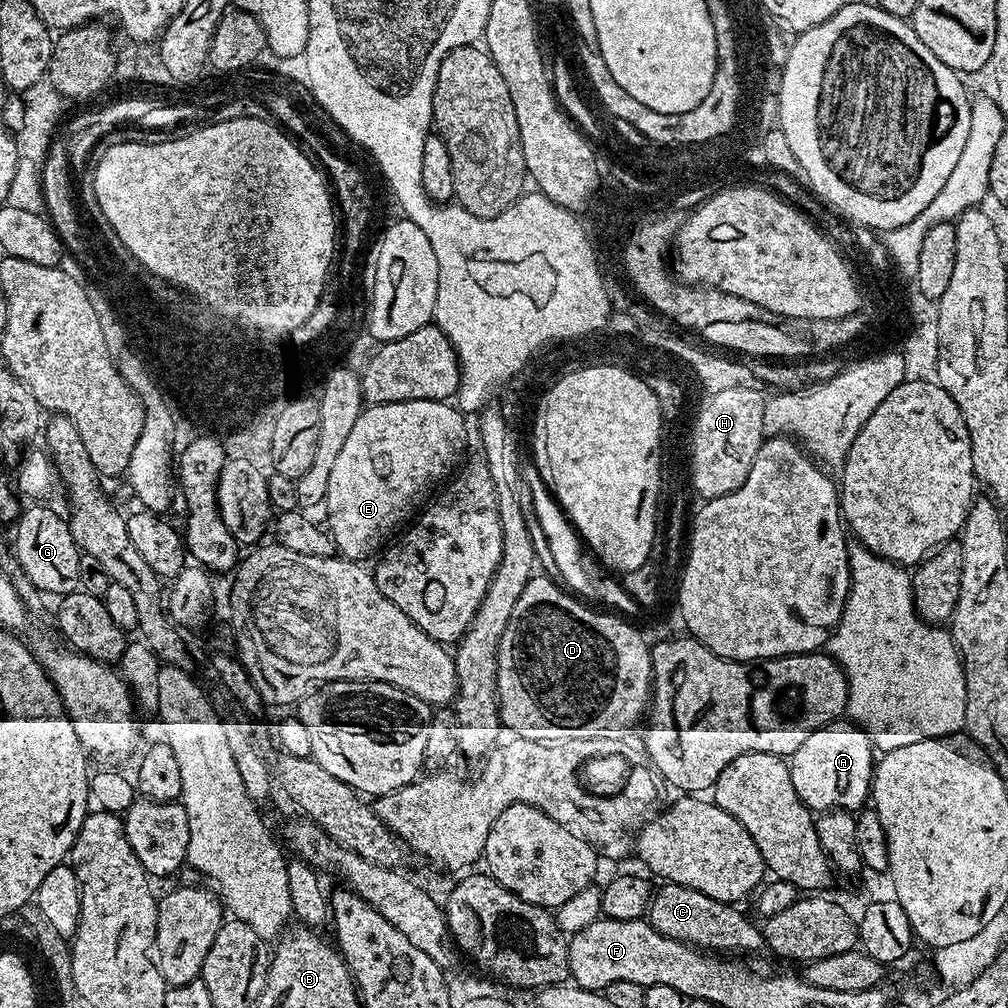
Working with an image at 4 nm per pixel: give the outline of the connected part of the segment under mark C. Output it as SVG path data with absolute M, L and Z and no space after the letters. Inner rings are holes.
M661 883L652 894L646 919L658 934L681 940L693 948L712 954L740 954L756 952L765 947L761 929L756 928L739 912L739 907L723 904L698 890L690 890L681 884Z

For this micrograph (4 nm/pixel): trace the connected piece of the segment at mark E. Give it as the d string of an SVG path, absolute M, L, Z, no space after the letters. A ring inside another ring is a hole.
M442 400L374 404L361 411L358 422L354 422L354 430L350 430L350 438L346 438L334 461L326 499L326 528L332 533L336 551L341 557L360 562L371 552L379 553L385 547L392 528L398 527L407 518L408 512L415 513L429 499L428 487L431 484L443 485L457 471L458 465L465 459L464 443L468 440L464 420L465 413L459 407Z

